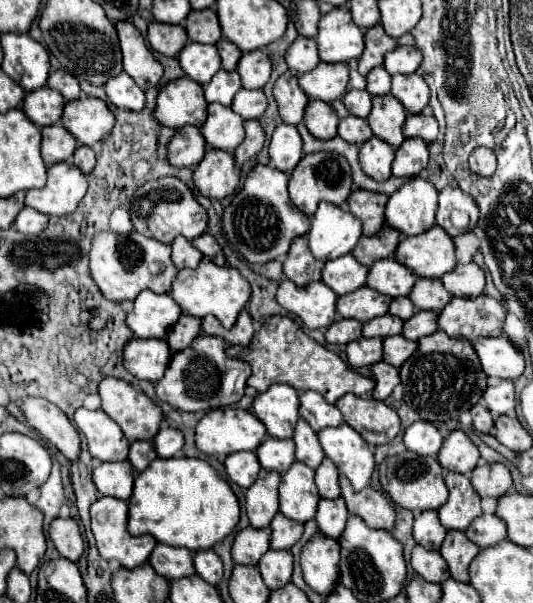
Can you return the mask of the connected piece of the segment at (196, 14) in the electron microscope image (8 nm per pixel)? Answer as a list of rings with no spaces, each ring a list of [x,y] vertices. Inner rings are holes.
[[[192,10],[186,16],[186,32],[192,42],[216,44],[222,36],[218,16],[214,10]]]

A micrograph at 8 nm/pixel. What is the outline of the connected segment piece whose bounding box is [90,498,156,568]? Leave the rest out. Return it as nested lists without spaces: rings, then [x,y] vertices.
[[[100,498],[90,506],[90,516],[92,516],[92,534],[96,538],[96,548],[104,560],[116,558],[124,568],[136,568],[144,564],[150,556],[150,552],[156,546],[156,540],[152,536],[130,536],[126,530],[126,520],[128,520],[128,504],[122,500],[114,498]]]

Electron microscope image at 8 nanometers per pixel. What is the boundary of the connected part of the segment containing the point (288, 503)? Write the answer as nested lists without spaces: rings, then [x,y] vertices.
[[[294,462],[280,480],[280,512],[290,520],[304,524],[314,518],[318,506],[318,490],[314,484],[314,470],[302,462]]]

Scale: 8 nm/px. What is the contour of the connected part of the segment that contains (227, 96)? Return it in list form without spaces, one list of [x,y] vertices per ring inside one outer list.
[[[218,70],[214,74],[214,80],[204,84],[204,98],[206,102],[220,102],[224,106],[230,106],[234,94],[240,90],[240,80],[236,72]]]

